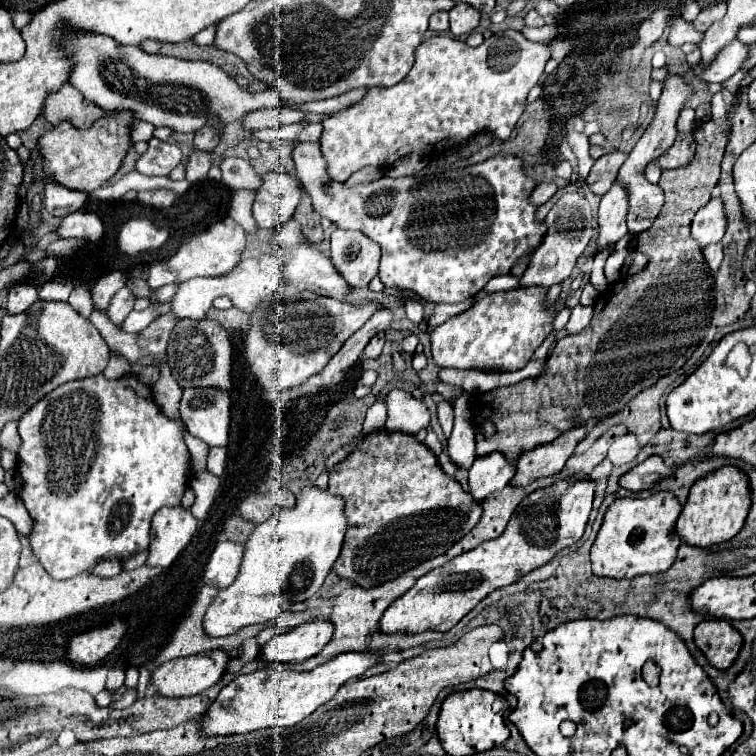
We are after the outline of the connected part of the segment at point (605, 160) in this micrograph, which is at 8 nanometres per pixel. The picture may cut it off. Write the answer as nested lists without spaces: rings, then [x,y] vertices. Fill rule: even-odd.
[[[615,150],[611,154],[605,154],[599,160],[595,160],[595,164],[593,164],[593,168],[591,168],[591,172],[589,172],[587,180],[585,180],[585,186],[597,196],[607,194],[611,184],[617,178],[617,172],[619,172],[621,164],[625,162],[625,156],[627,156],[625,152]]]

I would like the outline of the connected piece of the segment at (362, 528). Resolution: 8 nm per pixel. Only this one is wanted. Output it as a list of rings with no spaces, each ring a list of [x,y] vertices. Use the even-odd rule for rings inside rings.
[[[373,432],[357,442],[357,448],[337,466],[329,478],[329,490],[341,494],[347,506],[349,532],[341,556],[333,570],[339,578],[351,580],[361,588],[375,588],[419,566],[431,556],[445,554],[457,540],[475,528],[483,514],[481,502],[473,500],[457,480],[451,480],[437,464],[433,452],[417,442],[415,436],[401,432]]]

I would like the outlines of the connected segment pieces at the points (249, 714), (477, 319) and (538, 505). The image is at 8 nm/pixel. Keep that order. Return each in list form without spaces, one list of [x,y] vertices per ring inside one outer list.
[[[341,652],[329,662],[317,666],[309,672],[295,670],[275,670],[273,666],[255,670],[251,674],[237,676],[231,684],[227,684],[209,714],[205,714],[201,726],[205,734],[247,734],[261,728],[279,728],[279,726],[295,726],[305,716],[315,712],[321,704],[329,702],[337,690],[351,678],[363,676],[369,668],[373,668],[383,658],[383,652]]]
[[[519,286],[515,290],[491,292],[475,300],[461,316],[453,316],[431,334],[433,362],[439,368],[499,370],[517,372],[527,366],[535,350],[551,334],[557,314],[565,308],[565,294],[553,306],[547,306],[549,288]]]
[[[573,476],[573,478],[557,480],[547,488],[535,490],[533,494],[521,500],[505,532],[499,538],[485,540],[477,548],[421,576],[411,590],[399,596],[383,612],[379,628],[383,632],[401,632],[401,630],[445,632],[453,628],[489,592],[517,582],[527,572],[551,562],[551,558],[559,550],[575,544],[583,536],[583,530],[587,526],[593,506],[595,486],[597,484],[593,480],[587,480],[585,476]]]

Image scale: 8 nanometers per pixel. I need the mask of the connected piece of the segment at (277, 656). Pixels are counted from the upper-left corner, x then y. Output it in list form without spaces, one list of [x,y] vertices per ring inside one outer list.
[[[309,620],[285,634],[271,638],[261,654],[269,662],[303,662],[317,656],[333,636],[333,624],[329,620]]]

